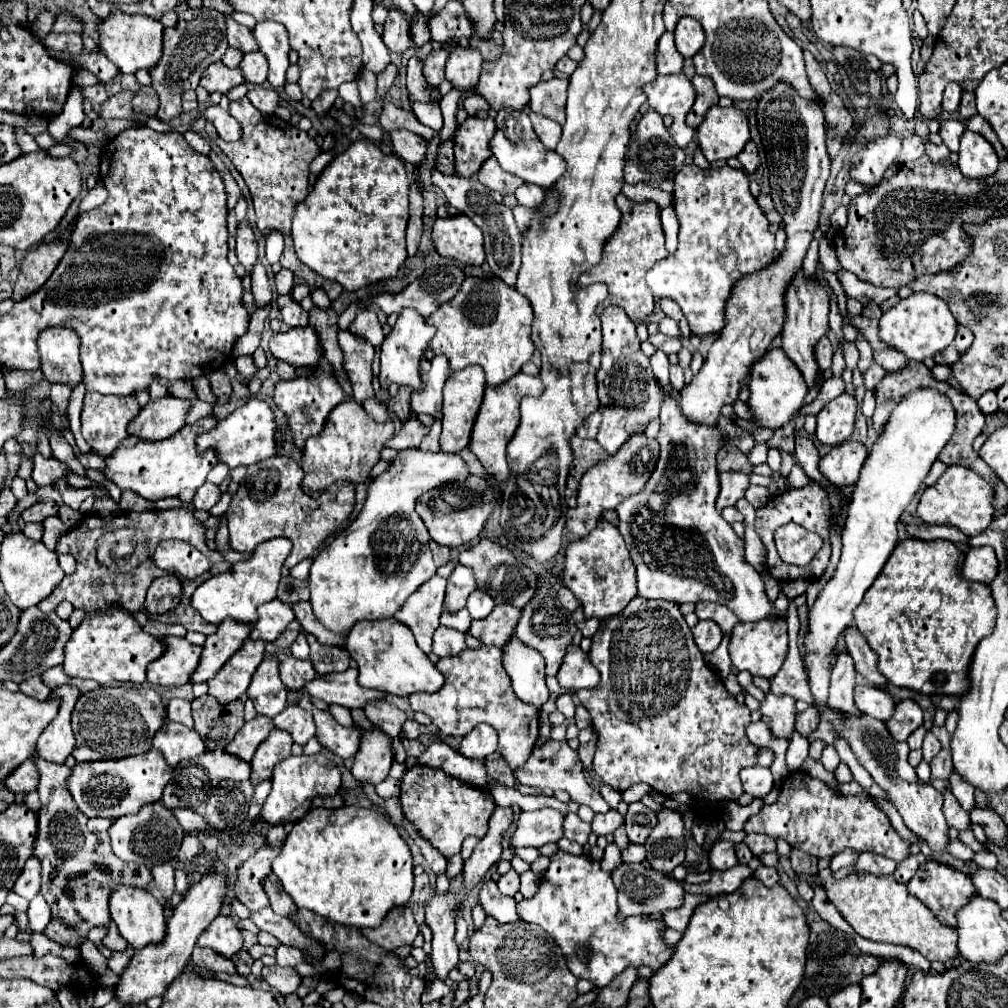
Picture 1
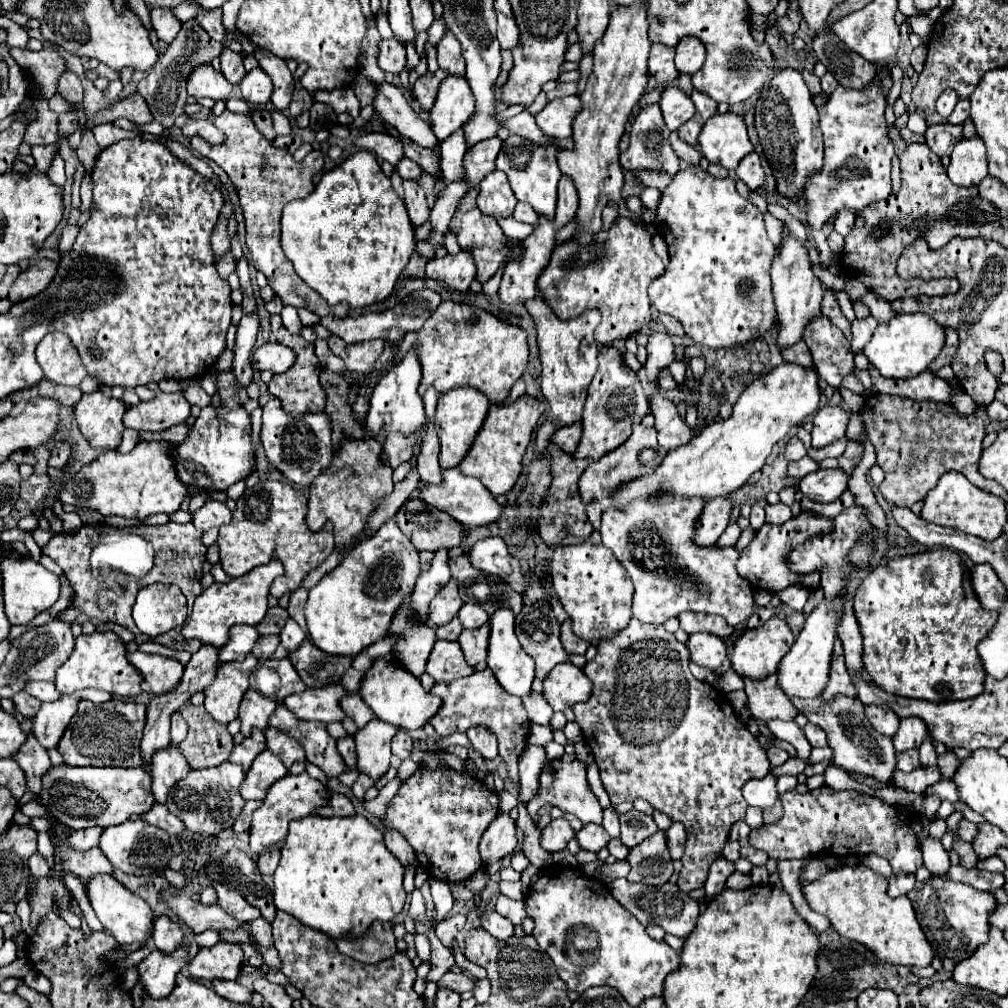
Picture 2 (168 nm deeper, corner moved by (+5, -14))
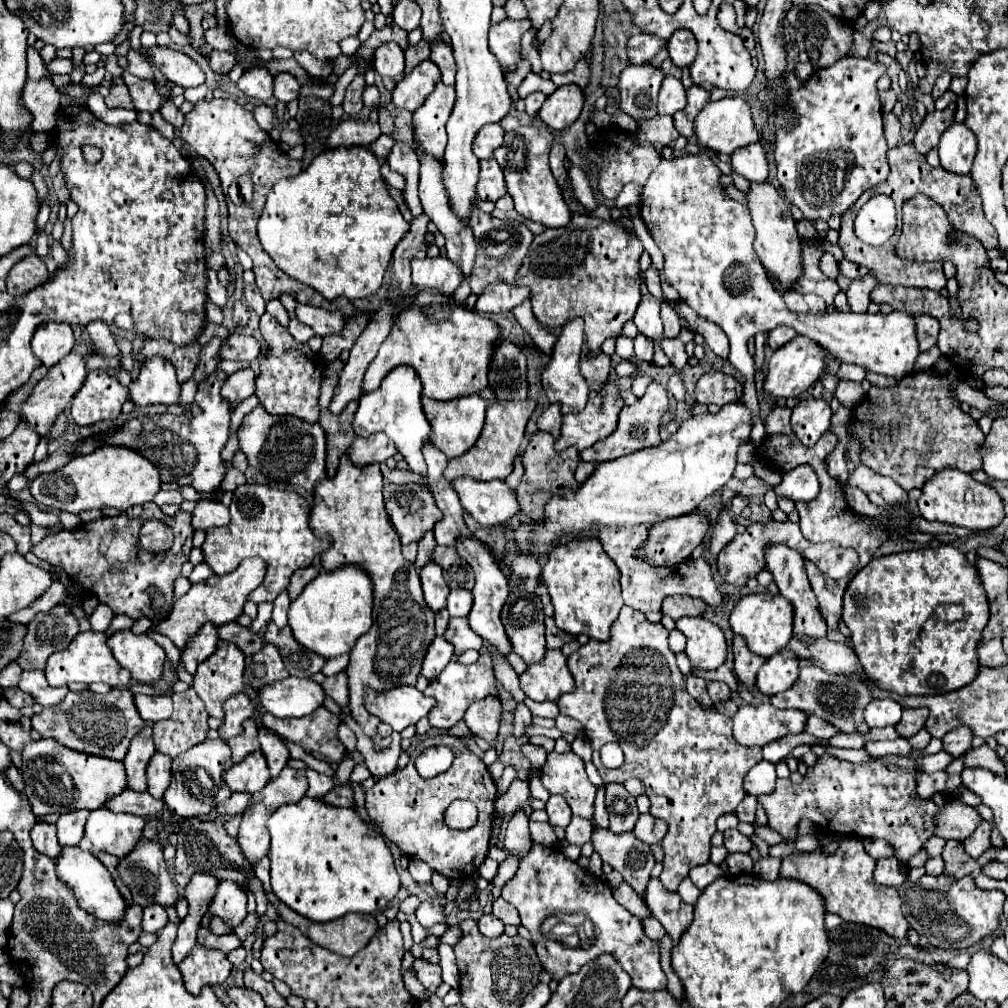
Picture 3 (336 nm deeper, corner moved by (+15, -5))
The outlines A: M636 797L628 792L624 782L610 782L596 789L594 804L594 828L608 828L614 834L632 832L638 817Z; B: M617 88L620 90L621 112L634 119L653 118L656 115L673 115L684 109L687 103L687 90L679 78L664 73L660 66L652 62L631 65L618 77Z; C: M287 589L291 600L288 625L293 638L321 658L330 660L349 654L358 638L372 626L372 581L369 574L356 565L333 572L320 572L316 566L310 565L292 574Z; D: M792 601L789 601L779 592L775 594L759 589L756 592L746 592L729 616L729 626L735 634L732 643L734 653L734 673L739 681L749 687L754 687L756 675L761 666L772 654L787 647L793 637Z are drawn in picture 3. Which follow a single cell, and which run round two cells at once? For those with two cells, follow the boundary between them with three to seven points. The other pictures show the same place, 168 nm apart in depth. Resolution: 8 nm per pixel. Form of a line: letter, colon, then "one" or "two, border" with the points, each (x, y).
A: two, border (605, 786), (604, 807), (608, 817), (608, 827)
B: two, border (665, 75), (658, 91), (657, 114)
C: two, border (321, 573), (310, 581), (291, 601)
D: two, border (735, 635), (739, 634), (753, 652), (766, 658)

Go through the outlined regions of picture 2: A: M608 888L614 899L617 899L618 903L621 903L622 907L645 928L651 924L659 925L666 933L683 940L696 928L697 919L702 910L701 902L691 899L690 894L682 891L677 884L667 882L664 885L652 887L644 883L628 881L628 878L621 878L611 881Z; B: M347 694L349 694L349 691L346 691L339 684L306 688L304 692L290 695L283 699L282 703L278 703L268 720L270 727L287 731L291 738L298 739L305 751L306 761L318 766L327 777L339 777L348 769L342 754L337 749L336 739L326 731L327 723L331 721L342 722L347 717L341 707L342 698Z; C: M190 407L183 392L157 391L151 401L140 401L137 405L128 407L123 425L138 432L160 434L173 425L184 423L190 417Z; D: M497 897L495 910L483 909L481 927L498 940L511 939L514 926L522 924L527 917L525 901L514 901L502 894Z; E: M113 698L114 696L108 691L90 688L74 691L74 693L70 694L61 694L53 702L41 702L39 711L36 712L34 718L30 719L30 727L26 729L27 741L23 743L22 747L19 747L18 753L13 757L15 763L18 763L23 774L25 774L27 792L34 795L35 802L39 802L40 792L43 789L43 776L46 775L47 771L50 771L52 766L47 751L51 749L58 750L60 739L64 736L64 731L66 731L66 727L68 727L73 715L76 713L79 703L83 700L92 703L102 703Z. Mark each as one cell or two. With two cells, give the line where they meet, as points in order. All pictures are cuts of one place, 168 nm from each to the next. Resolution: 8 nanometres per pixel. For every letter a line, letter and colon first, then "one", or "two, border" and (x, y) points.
A: one
B: two, border (281, 703), (300, 718), (318, 720), (325, 724)
C: one
D: two, border (494, 910), (505, 916), (514, 925)
E: two, border (28, 728), (32, 731), (37, 742), (46, 751)

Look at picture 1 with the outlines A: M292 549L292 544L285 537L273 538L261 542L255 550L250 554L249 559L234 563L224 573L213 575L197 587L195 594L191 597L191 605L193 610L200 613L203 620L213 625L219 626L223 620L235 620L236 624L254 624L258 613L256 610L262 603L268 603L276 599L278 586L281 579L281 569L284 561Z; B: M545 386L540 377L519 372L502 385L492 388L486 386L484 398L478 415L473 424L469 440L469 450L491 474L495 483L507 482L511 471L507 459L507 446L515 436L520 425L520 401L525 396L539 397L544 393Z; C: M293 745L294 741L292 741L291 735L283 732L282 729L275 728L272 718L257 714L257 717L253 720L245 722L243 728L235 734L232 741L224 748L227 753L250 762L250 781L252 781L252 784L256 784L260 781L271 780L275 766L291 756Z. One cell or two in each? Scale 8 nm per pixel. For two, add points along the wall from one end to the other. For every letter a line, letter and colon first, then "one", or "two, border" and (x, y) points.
A: one
B: one
C: two, border (274, 728), (254, 750), (250, 761)

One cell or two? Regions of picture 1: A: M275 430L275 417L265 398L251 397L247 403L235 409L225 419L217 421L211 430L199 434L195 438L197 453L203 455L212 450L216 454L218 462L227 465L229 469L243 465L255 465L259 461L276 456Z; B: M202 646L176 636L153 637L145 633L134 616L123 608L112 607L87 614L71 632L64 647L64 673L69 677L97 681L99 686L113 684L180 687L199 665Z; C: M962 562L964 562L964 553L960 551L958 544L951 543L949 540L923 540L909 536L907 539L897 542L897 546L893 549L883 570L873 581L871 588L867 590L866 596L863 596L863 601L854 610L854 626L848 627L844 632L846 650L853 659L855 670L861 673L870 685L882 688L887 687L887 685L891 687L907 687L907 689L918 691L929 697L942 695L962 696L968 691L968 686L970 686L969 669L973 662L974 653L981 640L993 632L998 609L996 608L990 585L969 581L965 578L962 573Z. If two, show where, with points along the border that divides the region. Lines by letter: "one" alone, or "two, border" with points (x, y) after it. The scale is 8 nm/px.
A: one
B: two, border (164, 638), (162, 641), (162, 653), (145, 668), (145, 679), (147, 682)
C: two, border (854, 626), (862, 634), (866, 643), (876, 655), (876, 668), (888, 684)

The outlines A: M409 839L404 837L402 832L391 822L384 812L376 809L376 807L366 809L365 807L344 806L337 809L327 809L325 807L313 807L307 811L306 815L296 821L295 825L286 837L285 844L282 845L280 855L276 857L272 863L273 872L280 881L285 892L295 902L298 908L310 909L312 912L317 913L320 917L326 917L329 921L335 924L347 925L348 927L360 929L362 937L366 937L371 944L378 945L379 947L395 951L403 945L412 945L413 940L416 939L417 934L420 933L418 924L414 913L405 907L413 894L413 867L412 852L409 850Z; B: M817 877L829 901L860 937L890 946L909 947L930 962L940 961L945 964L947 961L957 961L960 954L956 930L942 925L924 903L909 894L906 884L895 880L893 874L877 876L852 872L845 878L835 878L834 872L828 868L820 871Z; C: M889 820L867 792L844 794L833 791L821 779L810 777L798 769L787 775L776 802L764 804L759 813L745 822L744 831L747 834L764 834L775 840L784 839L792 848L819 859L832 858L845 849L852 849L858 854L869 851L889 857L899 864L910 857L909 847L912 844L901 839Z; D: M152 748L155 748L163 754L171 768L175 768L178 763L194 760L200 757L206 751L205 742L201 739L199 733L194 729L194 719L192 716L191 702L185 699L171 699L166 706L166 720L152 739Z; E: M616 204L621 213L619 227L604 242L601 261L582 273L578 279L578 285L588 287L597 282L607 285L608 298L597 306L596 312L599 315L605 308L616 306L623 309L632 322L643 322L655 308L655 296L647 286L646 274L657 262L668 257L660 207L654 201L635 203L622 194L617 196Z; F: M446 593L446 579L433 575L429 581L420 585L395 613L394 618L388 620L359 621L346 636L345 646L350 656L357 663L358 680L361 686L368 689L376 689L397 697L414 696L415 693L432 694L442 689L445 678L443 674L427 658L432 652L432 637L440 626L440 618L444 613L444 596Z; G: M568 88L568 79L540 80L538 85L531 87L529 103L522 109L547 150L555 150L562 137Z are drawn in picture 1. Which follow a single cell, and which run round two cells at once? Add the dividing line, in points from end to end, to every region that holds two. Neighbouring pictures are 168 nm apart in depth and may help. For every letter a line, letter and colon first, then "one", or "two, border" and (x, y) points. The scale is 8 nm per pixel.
A: two, border (404, 906), (394, 906), (383, 917), (377, 927), (363, 927), (360, 930)
B: one
C: one
D: two, border (166, 720), (179, 722), (193, 728)
E: one
F: two, border (393, 618), (410, 630), (416, 644), (426, 654)
G: two, border (528, 104), (534, 112), (556, 120), (561, 126)

